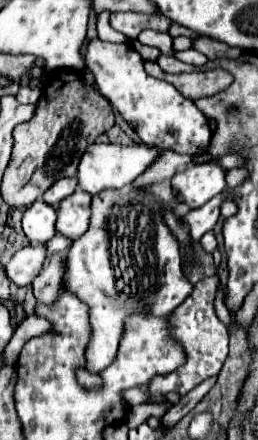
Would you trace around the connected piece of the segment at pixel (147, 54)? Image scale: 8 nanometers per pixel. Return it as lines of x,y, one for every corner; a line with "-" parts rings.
137,39
132,42
132,46
144,60
156,61
158,55
161,55
157,48
143,45

